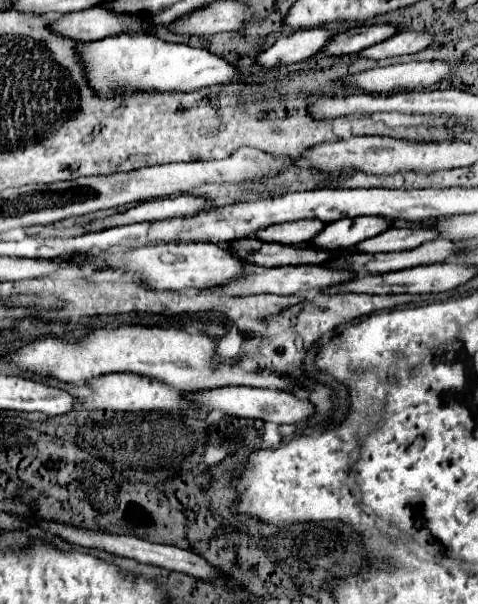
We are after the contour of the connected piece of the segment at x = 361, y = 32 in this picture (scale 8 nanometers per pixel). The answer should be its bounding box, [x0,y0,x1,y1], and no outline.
[324,23,398,55]

